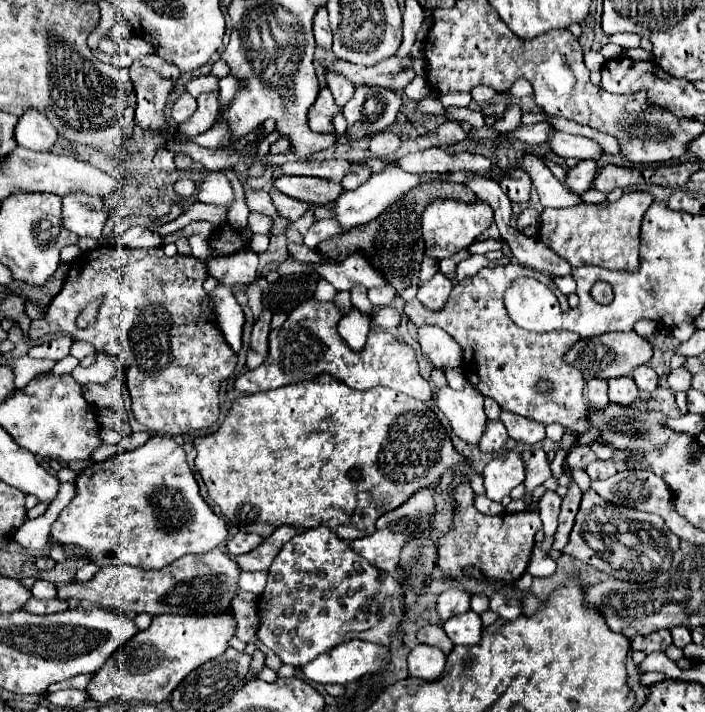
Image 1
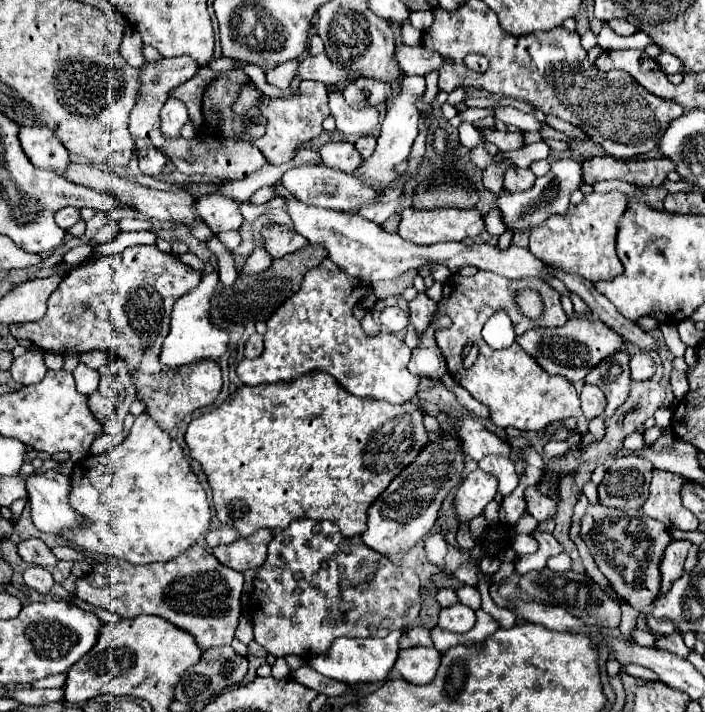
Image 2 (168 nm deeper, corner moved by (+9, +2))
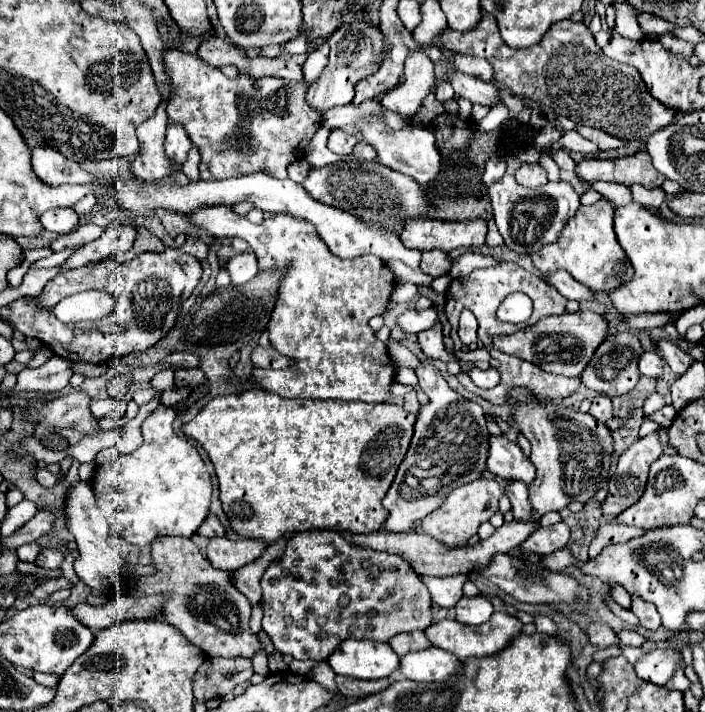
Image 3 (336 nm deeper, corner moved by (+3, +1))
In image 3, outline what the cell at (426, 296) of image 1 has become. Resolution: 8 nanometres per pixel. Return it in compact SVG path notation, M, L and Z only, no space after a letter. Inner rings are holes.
M436 323L432 329L426 329L418 335L418 343L424 351L426 357L430 359L440 359L444 363L454 361L454 355L444 349L444 339L442 339L442 323Z

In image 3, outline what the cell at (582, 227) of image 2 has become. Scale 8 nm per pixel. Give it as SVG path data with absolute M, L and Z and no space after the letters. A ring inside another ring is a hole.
M602 199L594 205L588 205L588 207L582 205L576 211L576 215L568 221L568 225L564 227L558 243L546 245L544 249L540 249L532 255L534 267L542 273L552 273L556 269L564 269L578 283L590 287L592 291L608 293L608 291L620 287L622 283L630 281L634 275L634 269L616 239L616 233L612 227L612 221L614 221L612 217L614 217L614 205L606 199Z

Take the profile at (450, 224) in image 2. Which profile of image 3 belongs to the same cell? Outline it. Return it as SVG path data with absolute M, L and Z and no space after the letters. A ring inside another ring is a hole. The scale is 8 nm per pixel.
M416 219L406 221L400 239L406 247L418 251L440 249L450 253L458 247L480 247L486 241L486 221L466 221L466 223L450 223L436 219Z

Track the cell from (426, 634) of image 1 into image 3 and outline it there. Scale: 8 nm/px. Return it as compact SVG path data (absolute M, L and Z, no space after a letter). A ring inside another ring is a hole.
M410 631L410 633L400 633L390 639L390 647L396 651L398 657L404 657L408 651L420 651L428 649L430 641L426 639L424 631Z

